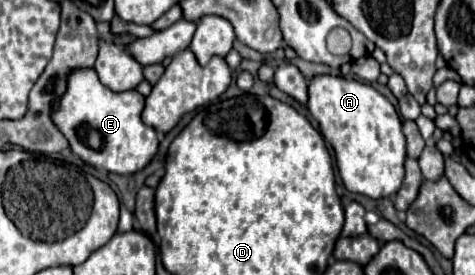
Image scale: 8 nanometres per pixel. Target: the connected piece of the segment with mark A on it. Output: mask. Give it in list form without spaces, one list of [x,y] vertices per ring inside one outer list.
[[[315,75],[313,79],[309,79],[307,109],[313,115],[313,119],[319,123],[319,129],[325,141],[335,151],[337,169],[347,191],[361,193],[371,199],[389,197],[397,193],[403,181],[403,173],[405,173],[403,161],[407,155],[405,155],[405,135],[401,131],[401,119],[389,99],[385,99],[369,83],[363,83],[357,79],[345,79],[345,77],[335,77],[335,75]]]

